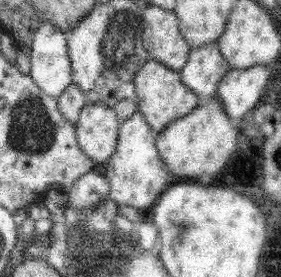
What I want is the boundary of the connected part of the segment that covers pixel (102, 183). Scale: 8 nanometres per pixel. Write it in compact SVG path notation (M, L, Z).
M99 169L82 176L70 190L69 204L76 209L84 209L111 196L111 185Z

